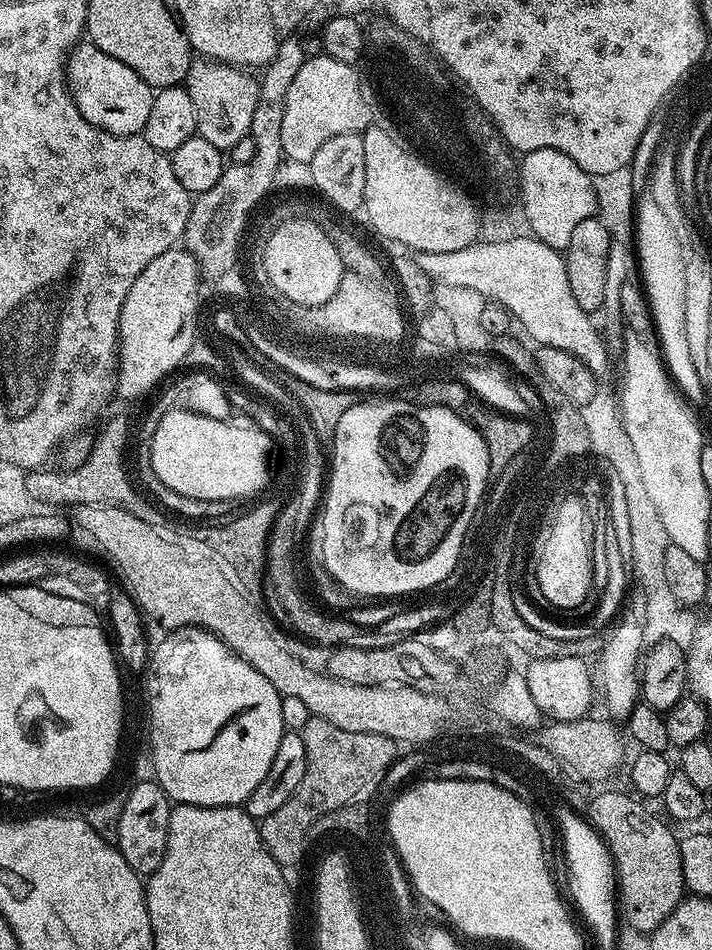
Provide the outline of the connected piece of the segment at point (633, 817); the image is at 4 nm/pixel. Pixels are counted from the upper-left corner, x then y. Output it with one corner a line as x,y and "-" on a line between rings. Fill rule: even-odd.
600,792
586,811
599,832
616,867
618,907
623,923
641,933
652,933
685,899
682,854
677,833
672,833
635,795
-
628,795
628,796
627,796
-
640,803
640,804
639,804

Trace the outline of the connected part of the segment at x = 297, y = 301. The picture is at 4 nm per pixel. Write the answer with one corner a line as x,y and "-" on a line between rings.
310,220
282,221
275,227
262,249
263,275
268,276
289,305
322,306
338,290
338,282
342,282
346,271
334,242
323,232
322,224

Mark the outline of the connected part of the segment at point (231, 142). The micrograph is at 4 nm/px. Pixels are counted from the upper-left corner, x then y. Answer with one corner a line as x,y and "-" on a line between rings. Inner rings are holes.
200,58
188,71
186,87
194,102
194,114
198,114
196,130
222,150
231,150
252,131
254,105
258,102
260,89
257,77
251,71
236,68
232,64
219,64
217,60

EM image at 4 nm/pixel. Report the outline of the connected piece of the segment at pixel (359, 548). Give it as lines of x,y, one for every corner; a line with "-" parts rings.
367,404
365,408
352,408
352,412
348,412
348,416
344,416
344,420
340,420
340,436
336,436
336,446
330,451
330,471
326,476
326,491
322,496
322,507
318,512
318,523
314,528
314,540
316,536
316,544
320,547
318,563
328,570
346,591
353,592
356,595
372,595
385,598
385,596
404,596
407,592
424,592
427,588
435,589
443,579
450,575
459,561
464,535
467,532
467,528
471,526
471,520
476,514
476,509
485,498
489,488
489,479
490,469
488,466
488,455
486,454
486,442
482,442
482,434
478,434
478,430
474,426
470,426
462,418
458,418
458,414
454,414
454,410
443,410
443,412
440,412
440,408
411,408
408,404

